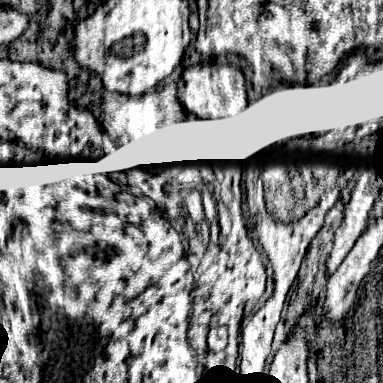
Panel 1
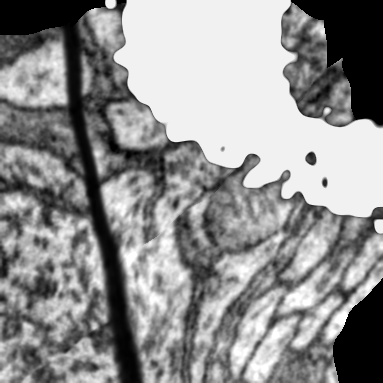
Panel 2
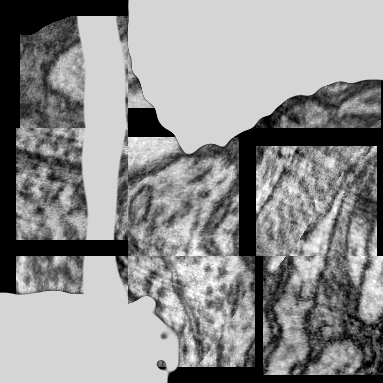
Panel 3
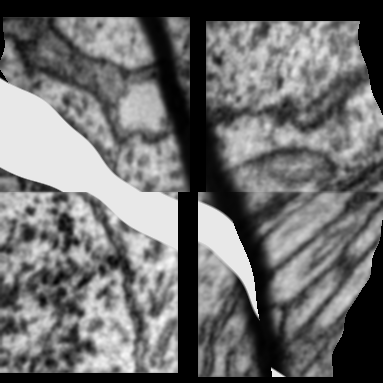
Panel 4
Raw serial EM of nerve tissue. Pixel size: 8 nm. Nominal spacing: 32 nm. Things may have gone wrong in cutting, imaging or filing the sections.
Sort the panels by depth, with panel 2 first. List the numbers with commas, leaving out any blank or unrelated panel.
2, 4, 3, 1

